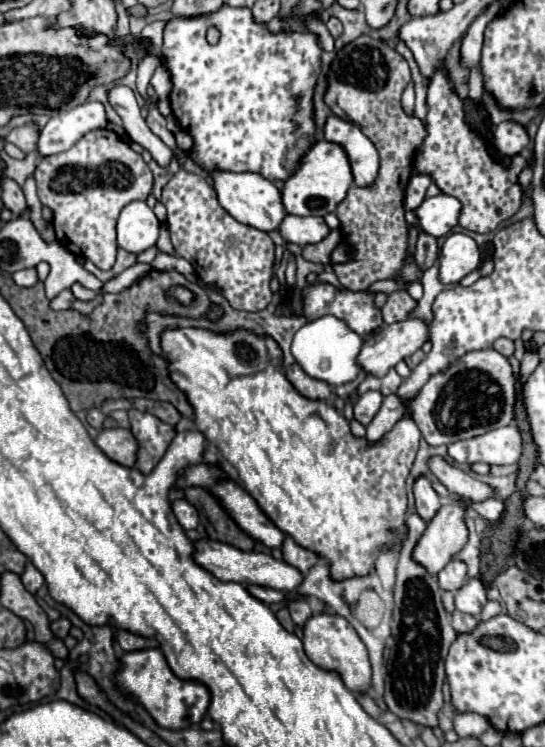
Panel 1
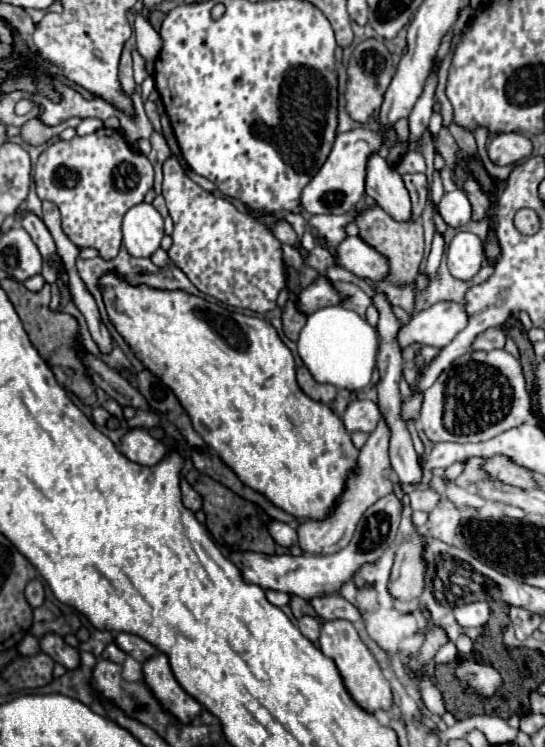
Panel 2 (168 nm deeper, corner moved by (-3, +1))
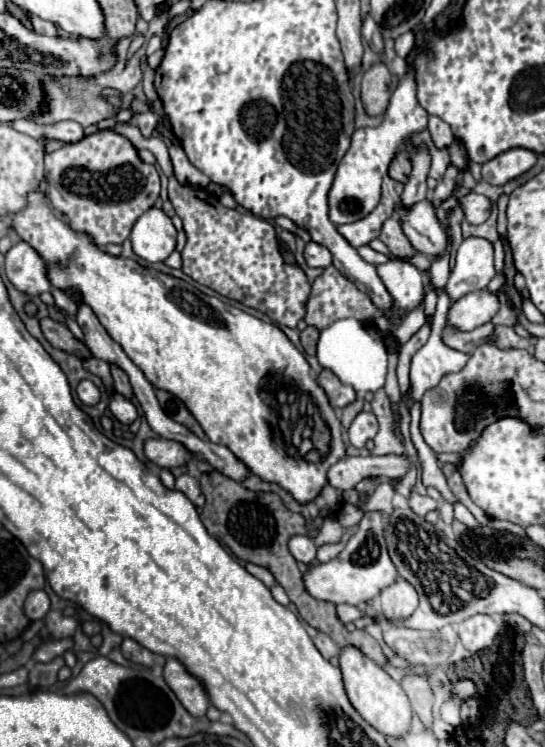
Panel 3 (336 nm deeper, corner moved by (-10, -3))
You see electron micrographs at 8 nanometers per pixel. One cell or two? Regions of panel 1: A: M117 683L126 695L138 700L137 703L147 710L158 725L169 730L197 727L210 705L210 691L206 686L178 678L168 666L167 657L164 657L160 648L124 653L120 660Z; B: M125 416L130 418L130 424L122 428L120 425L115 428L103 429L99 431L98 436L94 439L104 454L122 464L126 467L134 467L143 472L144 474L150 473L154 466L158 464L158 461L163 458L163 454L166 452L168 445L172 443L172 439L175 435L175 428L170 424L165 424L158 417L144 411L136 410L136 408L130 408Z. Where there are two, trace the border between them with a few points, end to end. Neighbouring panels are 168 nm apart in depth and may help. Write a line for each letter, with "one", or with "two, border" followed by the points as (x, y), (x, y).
A: one
B: two, border (127, 427), (138, 444), (135, 464), (132, 466)

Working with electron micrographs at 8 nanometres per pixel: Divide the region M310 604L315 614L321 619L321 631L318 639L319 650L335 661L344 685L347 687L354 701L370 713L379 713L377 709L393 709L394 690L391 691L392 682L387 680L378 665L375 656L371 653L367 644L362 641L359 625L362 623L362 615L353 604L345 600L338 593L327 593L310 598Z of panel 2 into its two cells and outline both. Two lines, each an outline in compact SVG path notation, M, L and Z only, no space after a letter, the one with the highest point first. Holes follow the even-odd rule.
M327 593L313 597L310 598L309 602L321 621L346 619L357 626L362 623L362 615L359 610L338 593Z
M334 619L333 621L322 621L320 637L318 639L319 650L335 661L344 685L347 687L354 701L370 713L379 713L377 709L393 709L394 690L391 691L392 682L387 680L378 665L375 656L371 653L367 644L362 641L359 627L346 619Z

